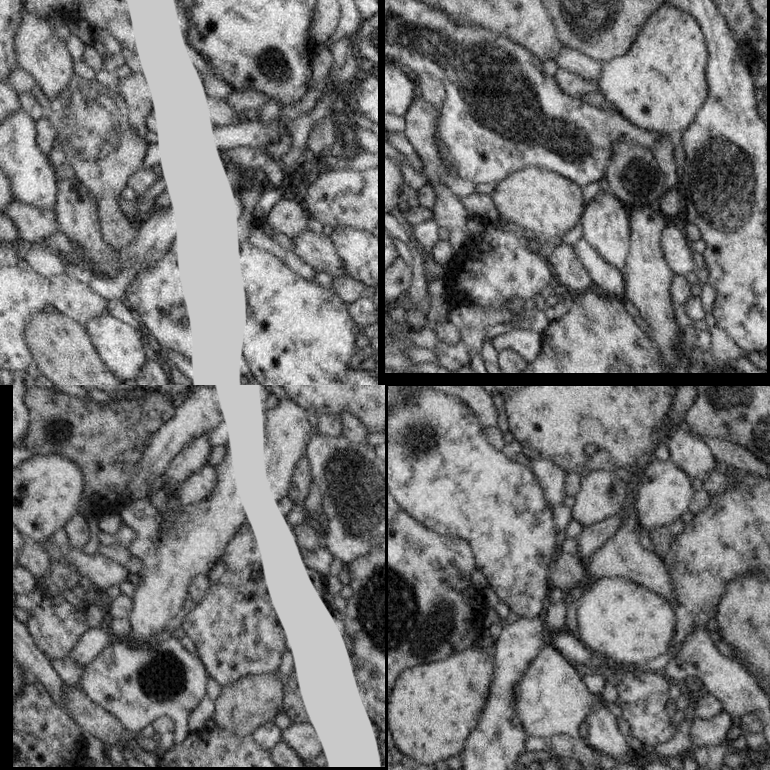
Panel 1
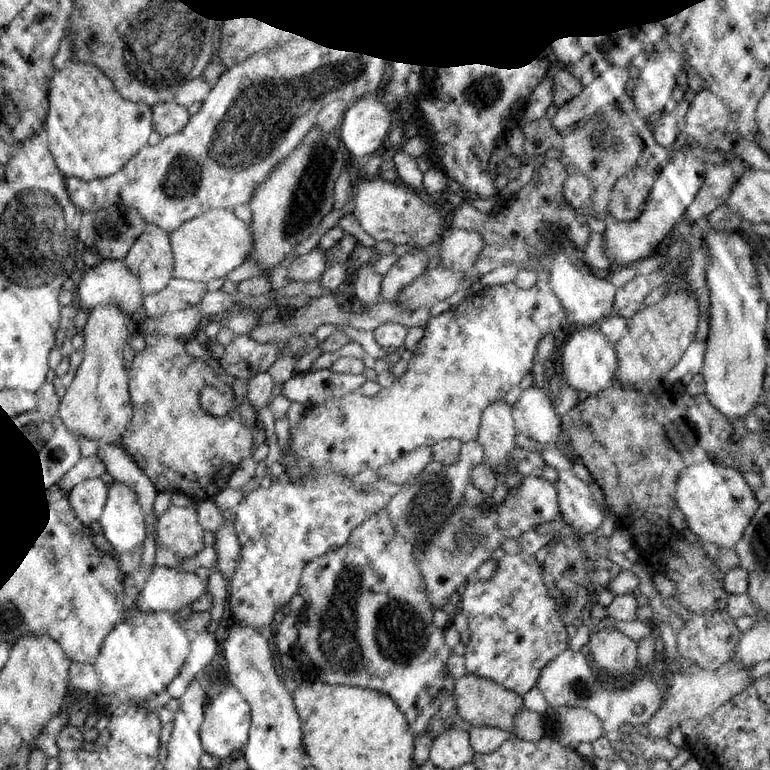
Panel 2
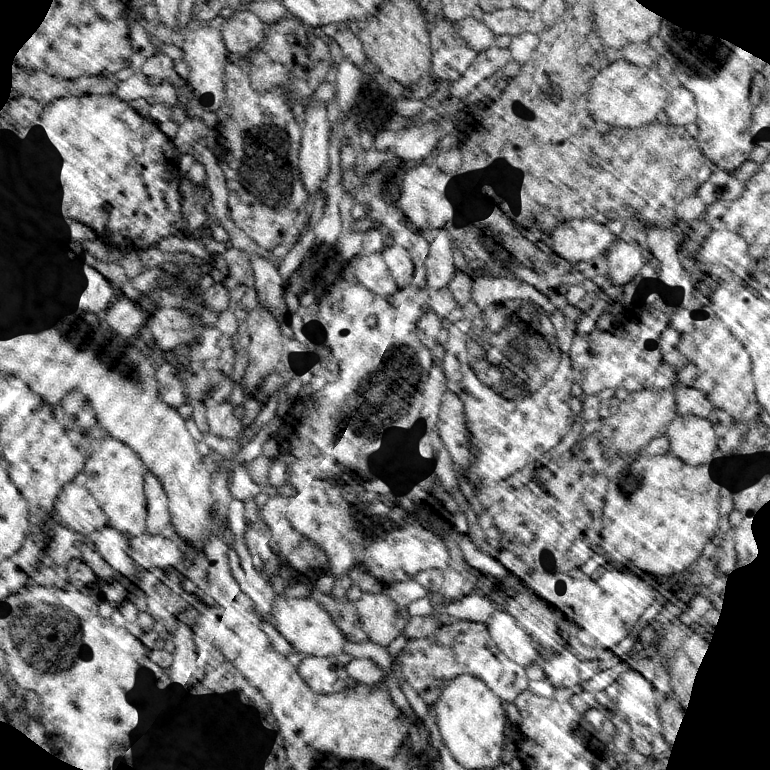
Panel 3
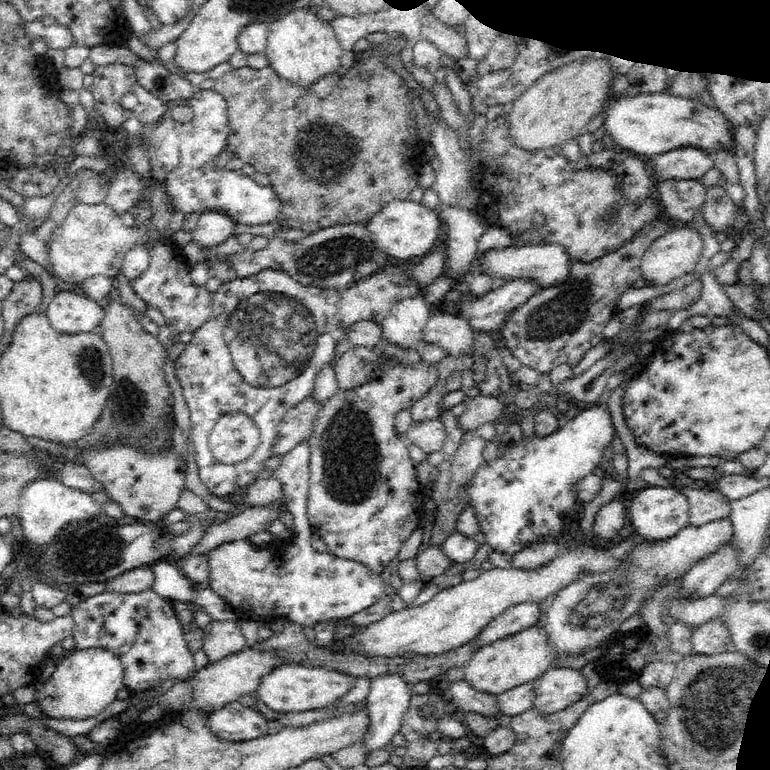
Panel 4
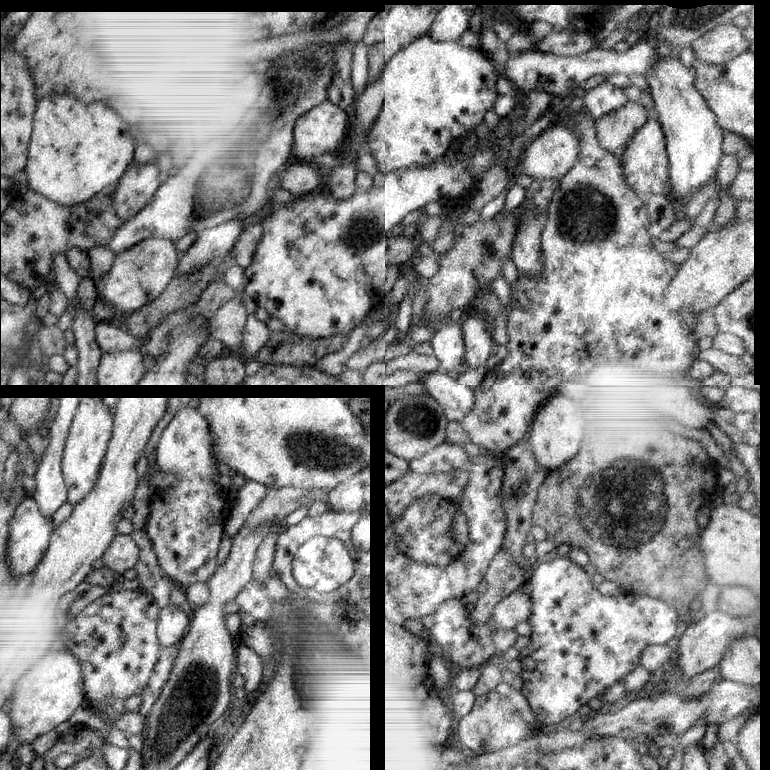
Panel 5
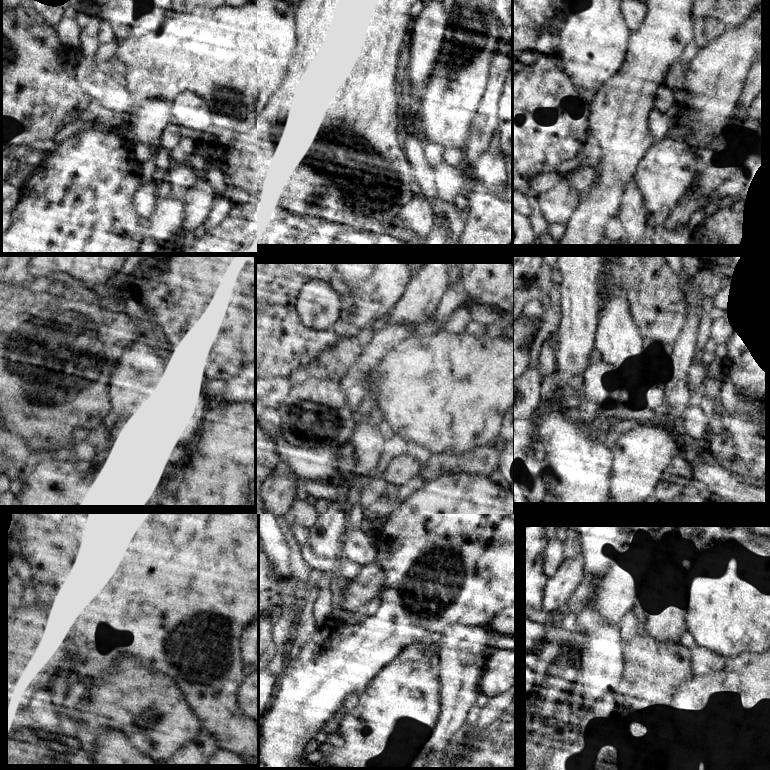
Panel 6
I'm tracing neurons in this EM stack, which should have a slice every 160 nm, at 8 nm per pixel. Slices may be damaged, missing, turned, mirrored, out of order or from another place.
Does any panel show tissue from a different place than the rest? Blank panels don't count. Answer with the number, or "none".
none

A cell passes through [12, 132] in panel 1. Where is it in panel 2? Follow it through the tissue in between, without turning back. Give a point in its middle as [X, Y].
[677, 182]

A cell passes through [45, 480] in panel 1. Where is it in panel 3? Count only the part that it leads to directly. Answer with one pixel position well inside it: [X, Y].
[625, 94]

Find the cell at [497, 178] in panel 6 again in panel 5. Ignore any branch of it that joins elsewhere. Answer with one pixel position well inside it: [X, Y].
[174, 622]

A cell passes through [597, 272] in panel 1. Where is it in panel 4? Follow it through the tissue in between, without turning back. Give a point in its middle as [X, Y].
[525, 615]

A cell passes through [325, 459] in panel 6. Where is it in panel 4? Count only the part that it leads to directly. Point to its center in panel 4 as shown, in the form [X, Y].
[404, 326]

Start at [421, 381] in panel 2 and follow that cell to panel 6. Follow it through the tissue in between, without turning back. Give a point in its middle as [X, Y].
[451, 392]

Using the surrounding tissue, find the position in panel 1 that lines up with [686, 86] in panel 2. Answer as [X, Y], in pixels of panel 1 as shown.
[30, 86]

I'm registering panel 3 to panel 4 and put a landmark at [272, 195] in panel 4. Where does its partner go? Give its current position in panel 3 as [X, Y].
[590, 225]

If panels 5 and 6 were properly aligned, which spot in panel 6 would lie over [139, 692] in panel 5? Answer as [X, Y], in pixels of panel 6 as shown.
[506, 78]

